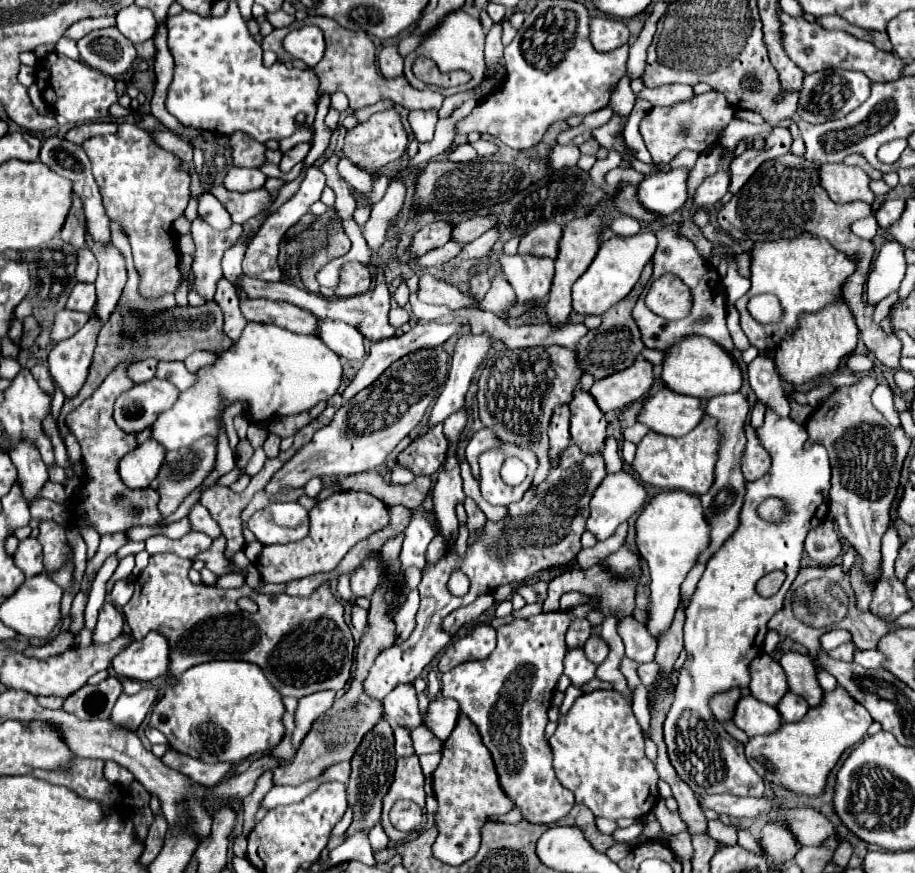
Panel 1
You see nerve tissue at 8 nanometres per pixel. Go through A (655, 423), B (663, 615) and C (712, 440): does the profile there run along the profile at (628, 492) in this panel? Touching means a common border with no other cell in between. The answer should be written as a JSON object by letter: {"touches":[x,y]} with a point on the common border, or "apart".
{"A":"apart","B":{"touches":[644,503]},"C":{"touches":[636,476]}}

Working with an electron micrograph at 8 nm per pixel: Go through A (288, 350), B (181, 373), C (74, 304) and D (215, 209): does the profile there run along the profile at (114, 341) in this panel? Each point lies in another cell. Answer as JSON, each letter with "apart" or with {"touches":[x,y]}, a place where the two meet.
{"A":{"touches":[226,349]},"B":{"touches":[171,360]},"C":"apart","D":"apart"}

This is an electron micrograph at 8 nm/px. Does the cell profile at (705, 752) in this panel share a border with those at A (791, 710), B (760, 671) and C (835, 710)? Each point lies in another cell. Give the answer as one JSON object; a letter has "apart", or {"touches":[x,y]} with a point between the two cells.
{"A":"apart","B":{"touches":[747,667]},"C":{"touches":[750,764]}}

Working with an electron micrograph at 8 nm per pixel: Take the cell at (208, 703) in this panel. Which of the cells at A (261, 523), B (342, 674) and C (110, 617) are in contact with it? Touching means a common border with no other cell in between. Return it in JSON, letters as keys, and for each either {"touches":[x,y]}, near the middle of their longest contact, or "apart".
{"A":"apart","B":{"touches":[237,660]},"C":"apart"}

